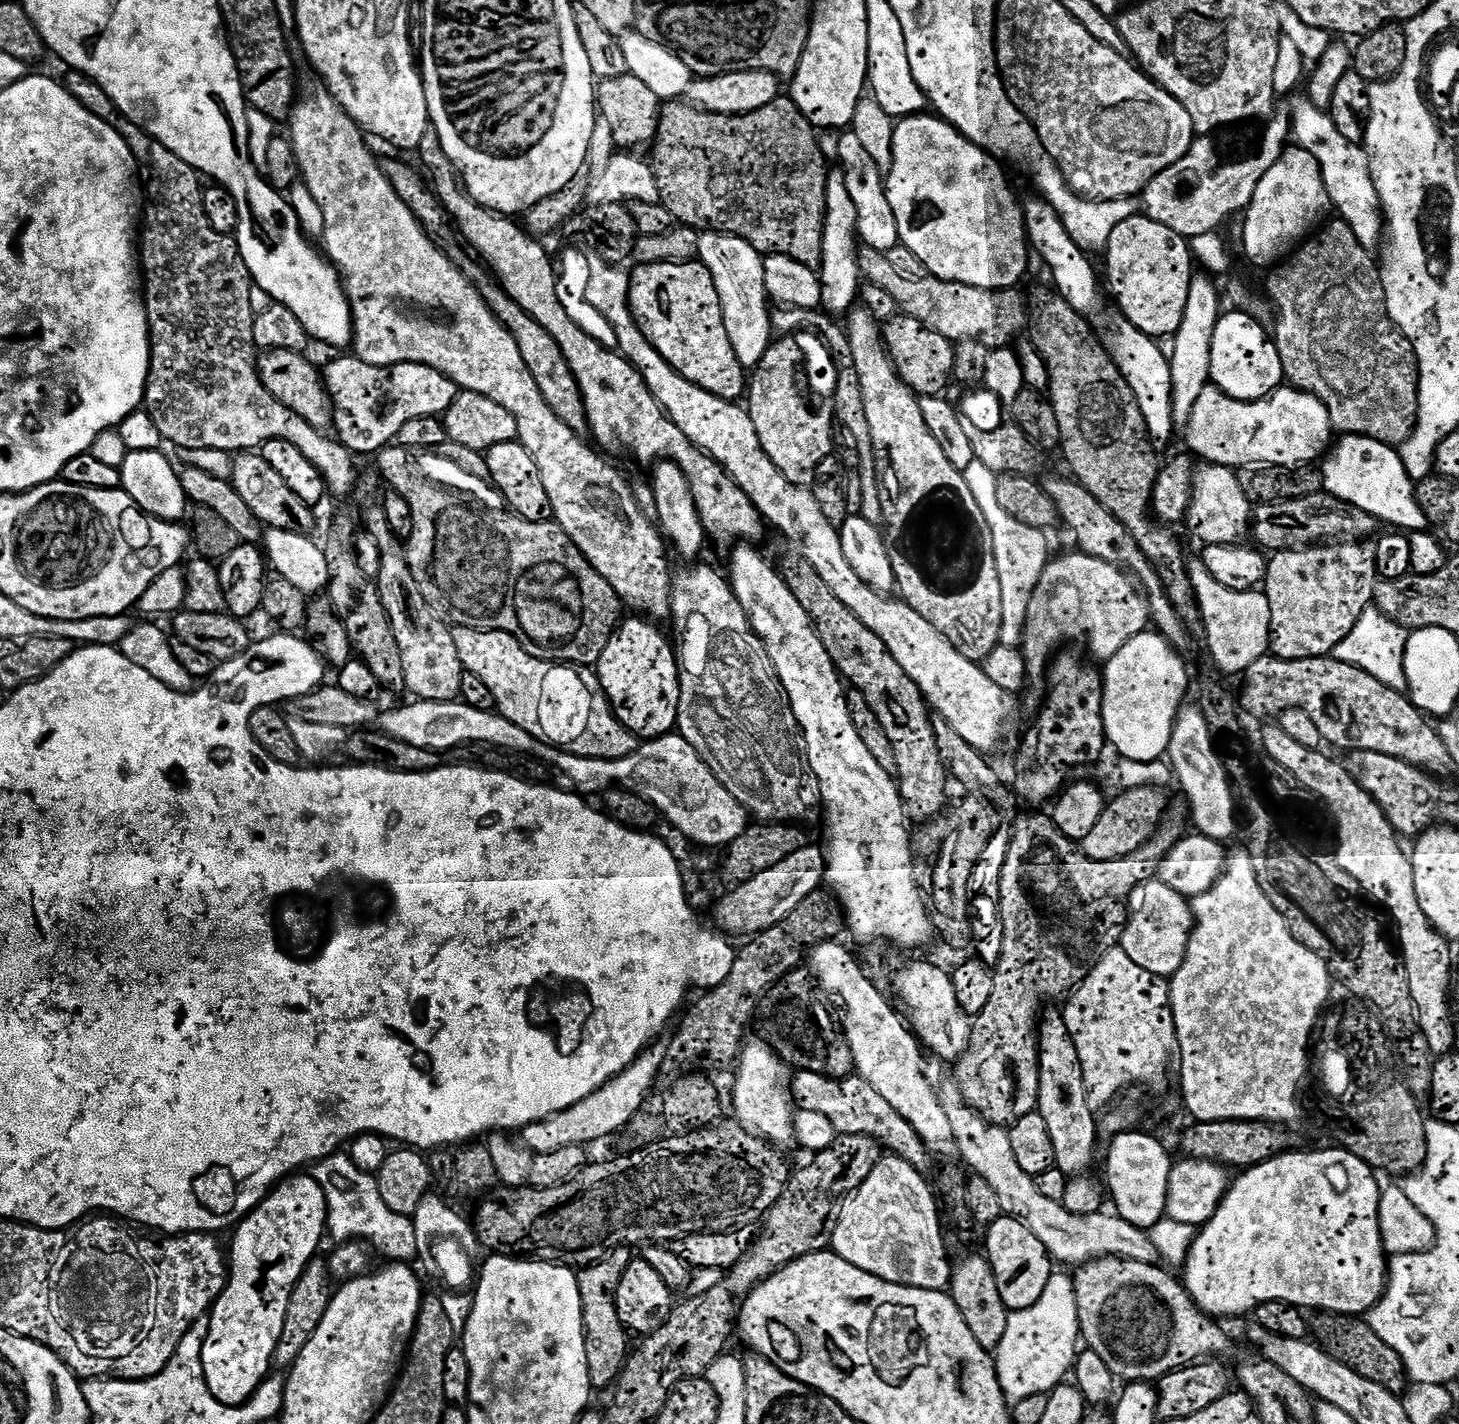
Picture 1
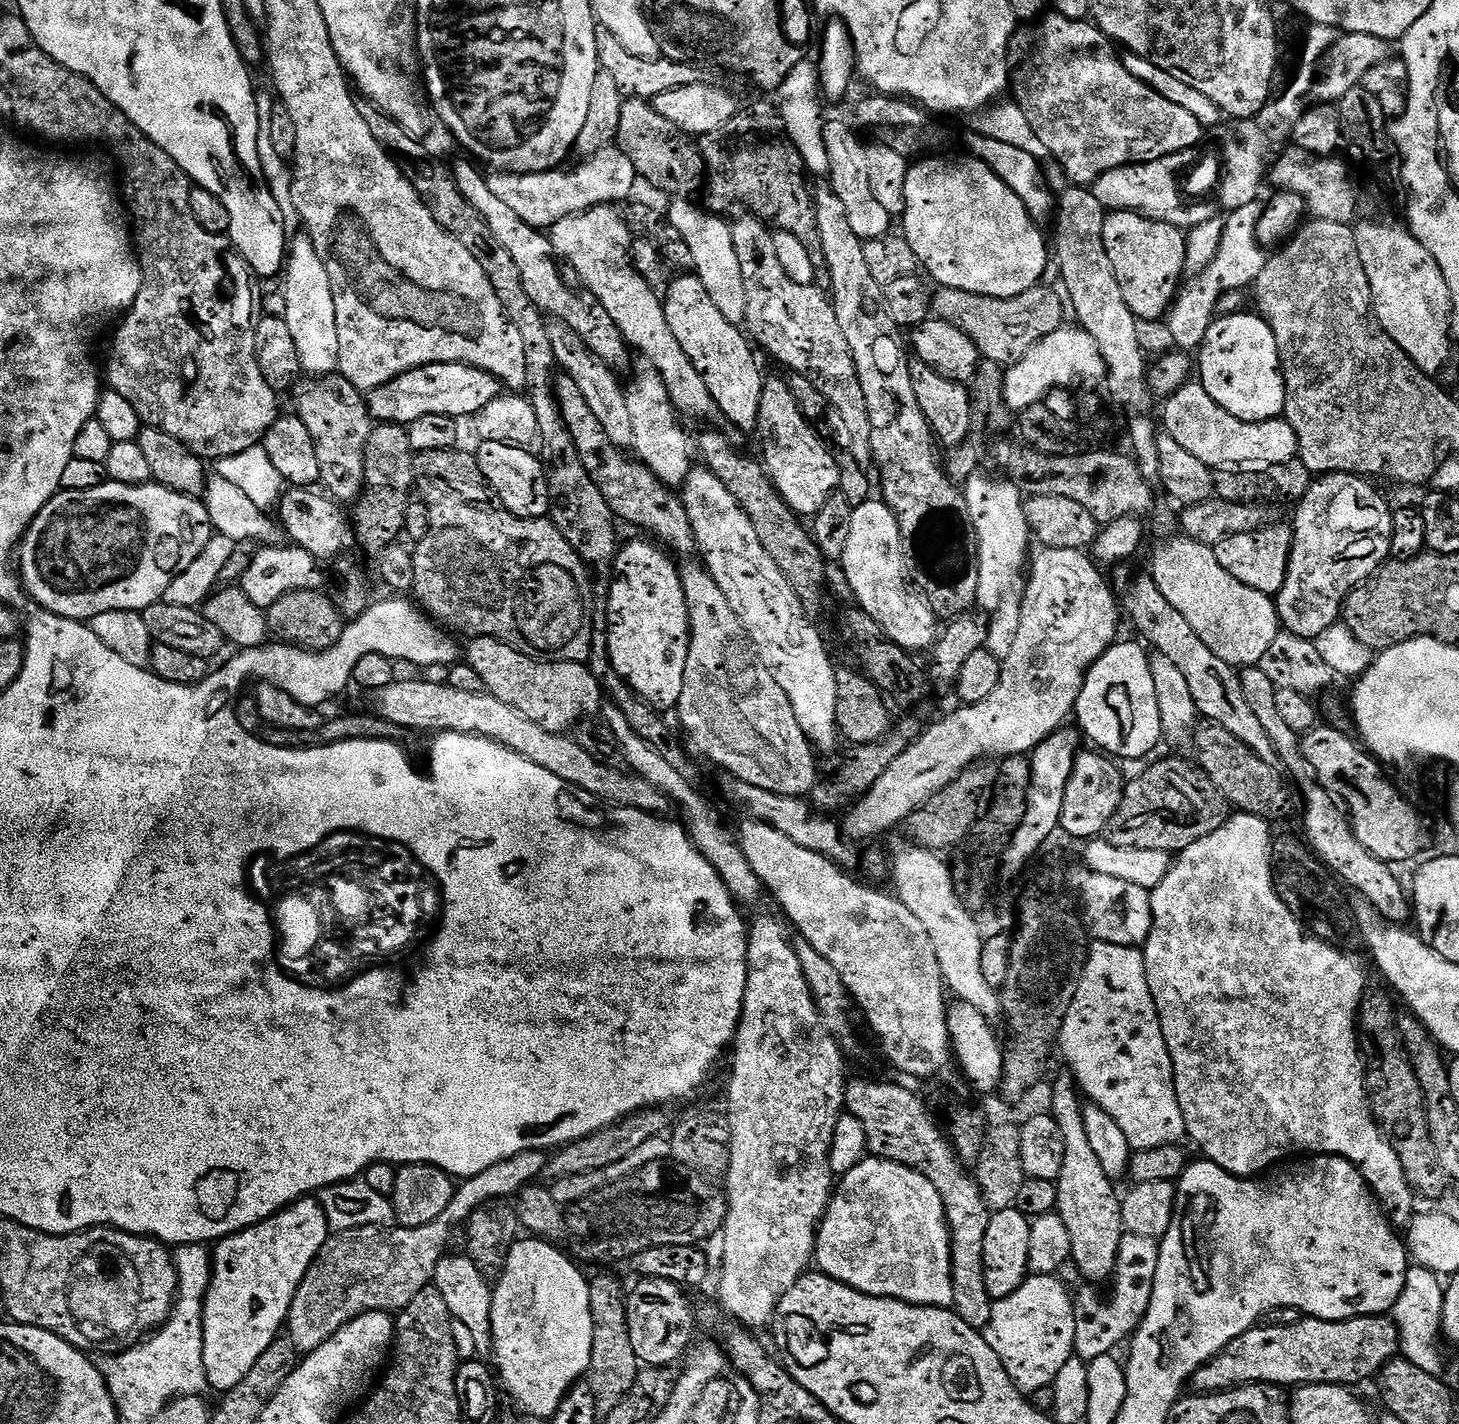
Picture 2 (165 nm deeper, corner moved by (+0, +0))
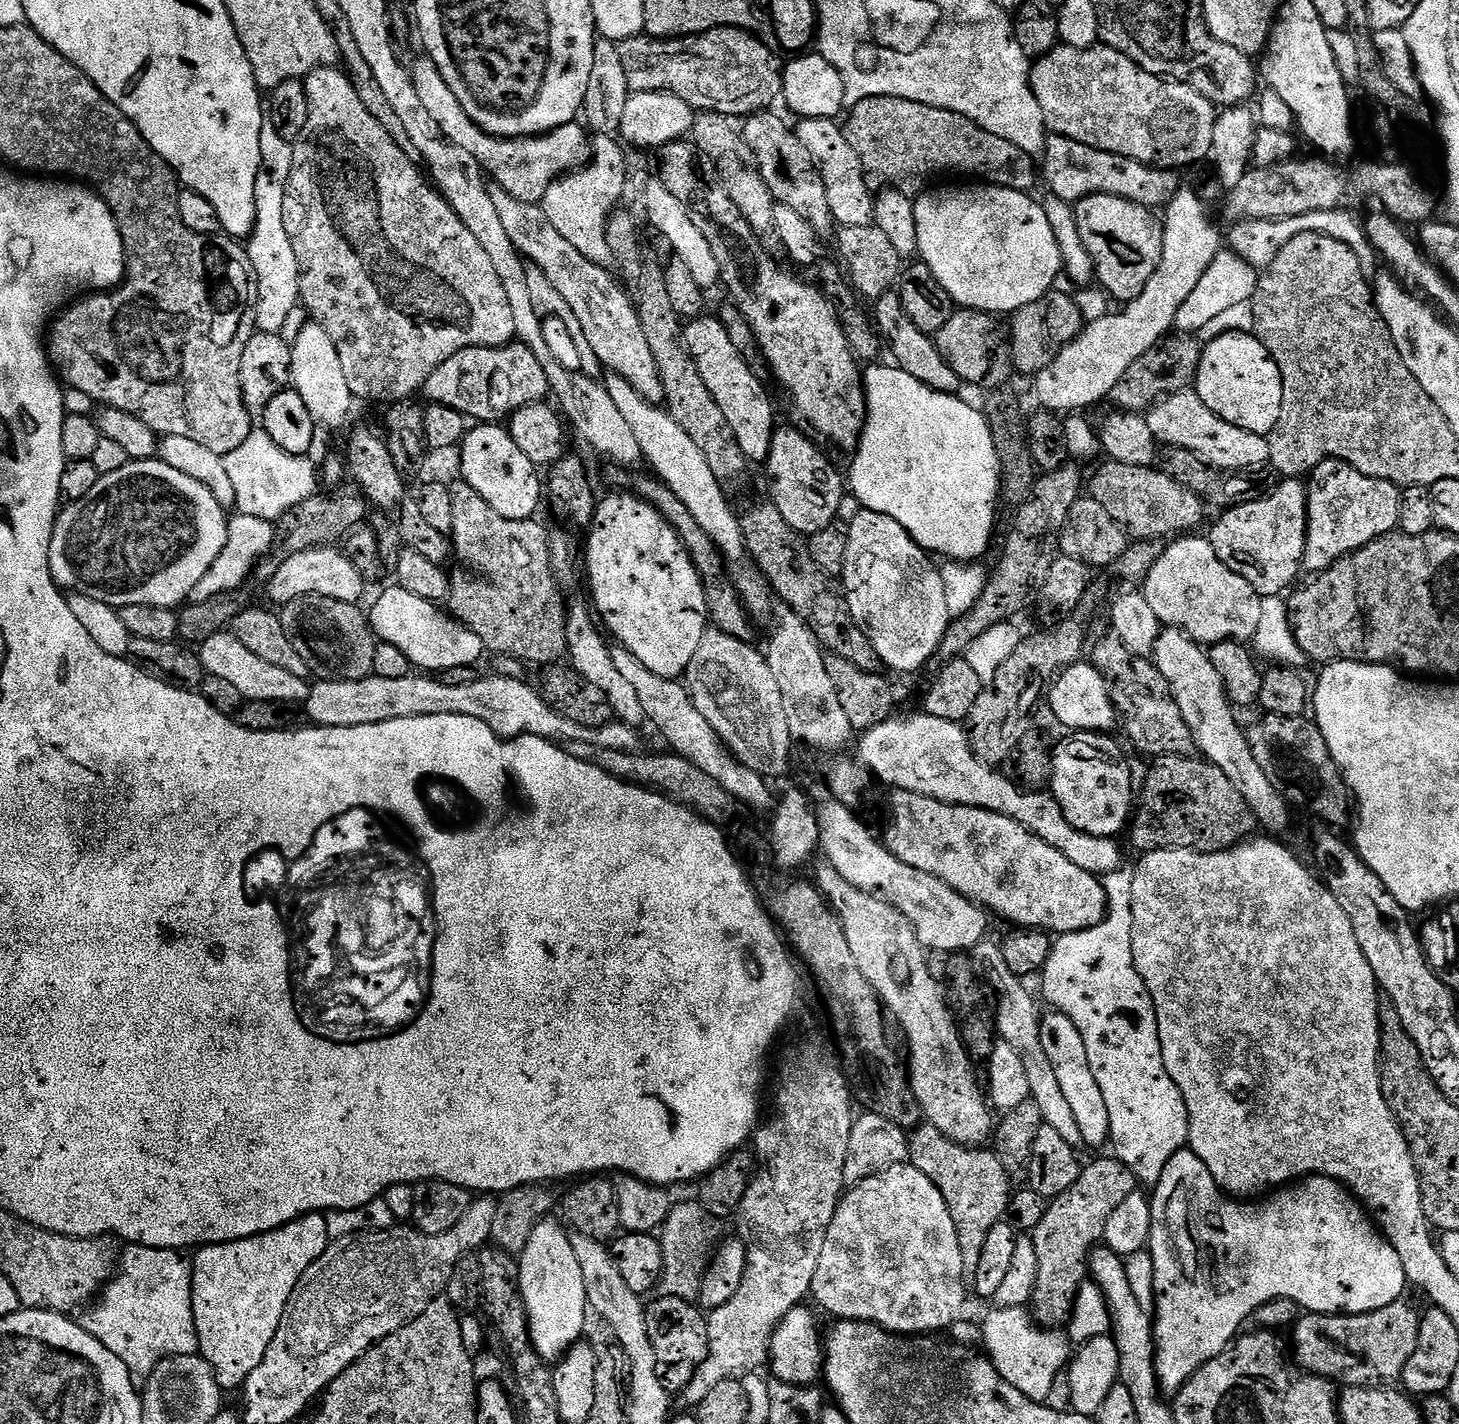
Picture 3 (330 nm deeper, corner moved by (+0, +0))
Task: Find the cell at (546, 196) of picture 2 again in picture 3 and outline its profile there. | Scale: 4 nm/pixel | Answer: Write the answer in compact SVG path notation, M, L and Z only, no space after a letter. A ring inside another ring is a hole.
M421 58L416 65L411 65L410 71L426 111L434 118L434 122L438 122L448 142L462 146L470 158L479 162L491 183L506 190L510 198L518 198L518 202L540 204L554 181L579 169L589 159L590 136L583 123L563 124L543 136L518 136L514 140L508 140L505 136L488 136L469 118L466 110L462 110L462 102L454 98L450 86L446 86L446 78L438 74L438 66L434 66L432 60Z

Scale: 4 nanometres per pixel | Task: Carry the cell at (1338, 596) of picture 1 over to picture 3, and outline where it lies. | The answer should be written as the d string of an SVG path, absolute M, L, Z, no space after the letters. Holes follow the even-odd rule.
M1324 460L1310 473L1306 487L1308 529L1302 565L1305 573L1324 572L1334 561L1357 552L1387 532L1397 531L1402 492L1390 482L1370 478L1341 460Z

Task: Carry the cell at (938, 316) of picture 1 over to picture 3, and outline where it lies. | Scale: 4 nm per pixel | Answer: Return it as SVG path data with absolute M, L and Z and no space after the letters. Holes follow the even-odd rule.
M1050 291L1038 302L1030 302L1018 311L1011 313L1010 343L1012 346L1012 367L1028 378L1035 377L1036 373L1046 370L1050 362L1069 342L1076 339L1084 331L1086 323L1073 297L1066 293Z

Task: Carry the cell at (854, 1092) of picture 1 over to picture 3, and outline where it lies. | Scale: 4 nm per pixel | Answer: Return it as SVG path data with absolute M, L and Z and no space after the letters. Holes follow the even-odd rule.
M927 1122L911 1129L908 1155L910 1163L922 1170L922 1174L926 1174L926 1178L938 1186L942 1198L946 1198L950 1218L954 1218L954 1230L958 1230L958 1247L962 1250L965 1277L975 1277L978 1258L982 1258L982 1246L986 1246L986 1237L996 1224L1005 1219L1008 1197L1014 1191L1013 1181L995 1151L954 1142L946 1138L942 1130Z

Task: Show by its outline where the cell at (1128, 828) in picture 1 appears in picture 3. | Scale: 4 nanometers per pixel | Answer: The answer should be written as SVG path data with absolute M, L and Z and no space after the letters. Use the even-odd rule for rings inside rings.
M1162 756L1151 761L1152 769L1144 780L1144 793L1139 793L1138 807L1130 824L1132 844L1141 853L1157 852L1163 848L1191 848L1198 852L1224 852L1244 843L1257 831L1256 816L1246 798L1234 790L1230 778L1203 758L1192 756Z

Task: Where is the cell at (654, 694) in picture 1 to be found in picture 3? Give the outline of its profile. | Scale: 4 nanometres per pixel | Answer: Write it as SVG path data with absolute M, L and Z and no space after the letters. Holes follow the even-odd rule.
M628 490L613 491L613 496L608 496L599 501L596 505L596 513L590 525L588 536L588 584L592 587L591 603L596 603L595 611L600 611L599 619L604 619L603 627L610 633L612 631L611 639L617 645L626 650L630 650L630 654L634 654L634 658L638 658L638 662L642 662L642 666L646 666L646 670L650 670L650 674L658 674L658 678L666 678L667 680L674 680L683 677L687 673L690 666L690 658L694 658L695 652L698 651L698 646L702 642L704 633L709 631L710 621L708 619L708 607L706 606L706 594L704 587L700 581L698 570L694 570L694 562L688 556L684 544L678 538L678 534L666 522L666 518L662 518L662 514L653 504L648 504L641 500L639 496L633 494Z

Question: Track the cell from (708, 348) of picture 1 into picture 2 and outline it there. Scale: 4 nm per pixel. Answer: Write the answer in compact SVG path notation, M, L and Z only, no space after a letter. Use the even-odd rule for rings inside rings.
M680 274L677 277L667 285L668 293L662 296L670 334L678 338L682 350L686 350L686 358L690 358L694 370L702 374L702 382L706 382L706 390L715 398L720 416L744 432L755 433L766 376L760 373L749 337L718 311L699 276Z

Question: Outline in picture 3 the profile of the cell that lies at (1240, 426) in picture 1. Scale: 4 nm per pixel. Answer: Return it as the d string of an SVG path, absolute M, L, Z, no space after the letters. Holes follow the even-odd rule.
M1195 390L1176 392L1161 400L1147 413L1146 419L1153 438L1161 445L1185 448L1211 467L1239 472L1242 468L1263 469L1268 464L1270 446L1267 436L1250 434L1250 430L1230 426L1230 422L1218 418L1218 414L1208 409Z

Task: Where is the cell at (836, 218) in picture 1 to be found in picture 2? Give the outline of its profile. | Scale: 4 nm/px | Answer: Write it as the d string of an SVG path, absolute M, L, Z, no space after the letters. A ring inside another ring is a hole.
M808 58L801 59L800 64L794 66L794 70L790 70L786 82L782 82L782 86L778 89L779 96L778 111L784 123L788 141L798 150L798 154L804 159L805 169L811 175L813 172L814 175L820 176L816 178L827 177L830 173L830 154L826 154L826 138L824 137L826 104L820 90L819 67L813 61L811 64Z

